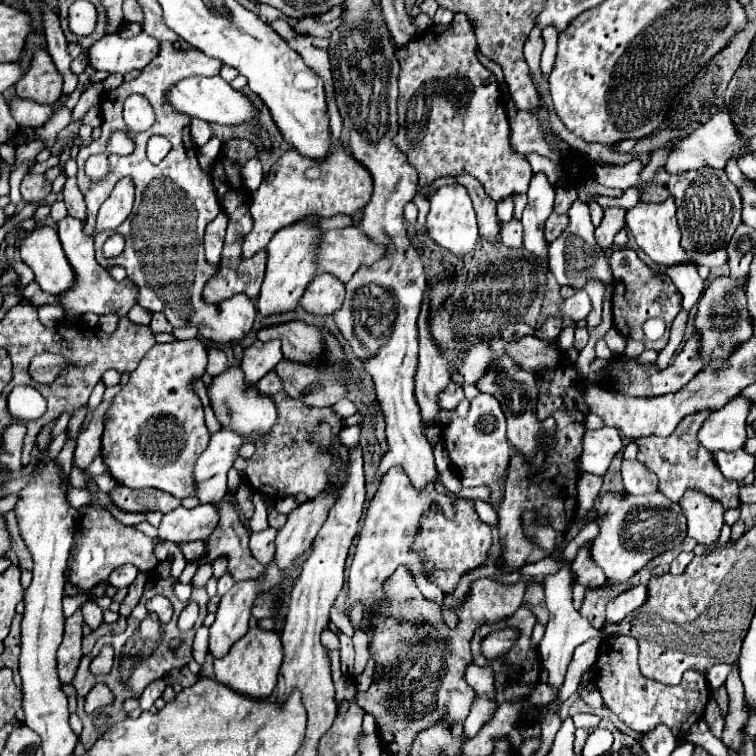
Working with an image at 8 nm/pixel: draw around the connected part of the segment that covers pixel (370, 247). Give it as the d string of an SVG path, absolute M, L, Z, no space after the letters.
M359 227L333 229L317 243L317 273L329 273L341 283L347 283L361 265L371 265L383 255L383 251L385 249L371 243Z

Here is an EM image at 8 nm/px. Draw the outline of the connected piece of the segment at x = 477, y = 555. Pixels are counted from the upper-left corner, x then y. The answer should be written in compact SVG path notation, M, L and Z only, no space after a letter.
M455 501L453 503L455 509L455 517L447 519L443 515L443 509L429 509L425 511L425 517L421 517L421 527L417 531L417 539L413 541L413 551L423 559L423 571L425 575L443 591L443 593L453 593L459 579L485 565L487 557L489 557L489 549L491 549L491 527L485 525L477 511L475 511L475 503L473 501Z

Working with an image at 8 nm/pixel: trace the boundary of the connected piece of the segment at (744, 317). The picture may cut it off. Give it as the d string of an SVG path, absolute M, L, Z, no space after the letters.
M731 277L713 279L707 291L699 299L699 311L695 319L695 329L703 335L703 349L701 353L707 355L711 361L717 357L727 357L735 351L737 343L743 343L751 337L753 327L749 323L747 299L745 299L745 285L735 283Z

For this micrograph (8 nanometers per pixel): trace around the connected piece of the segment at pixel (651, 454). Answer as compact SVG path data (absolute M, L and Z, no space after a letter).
M699 411L695 415L687 415L677 429L669 435L669 437L657 437L657 435L649 435L649 437L639 437L635 439L639 453L637 459L641 463L645 463L657 477L659 477L659 491L663 495L667 495L673 501L679 501L683 497L685 491L695 489L705 493L707 497L719 501L725 509L735 509L739 507L739 485L733 481L727 481L721 471L717 469L717 465L713 463L713 455L711 451L707 451L705 447L701 447L701 443L697 441L697 431L701 427L701 423L707 419L711 411Z

